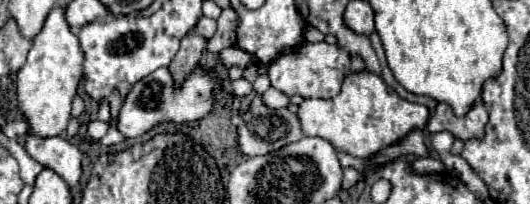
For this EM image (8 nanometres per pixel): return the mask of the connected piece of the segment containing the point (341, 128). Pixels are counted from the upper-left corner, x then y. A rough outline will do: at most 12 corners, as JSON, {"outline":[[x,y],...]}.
{"outline":[[348,72],[298,106],[304,136],[370,158],[424,128],[428,108],[382,76]]}

